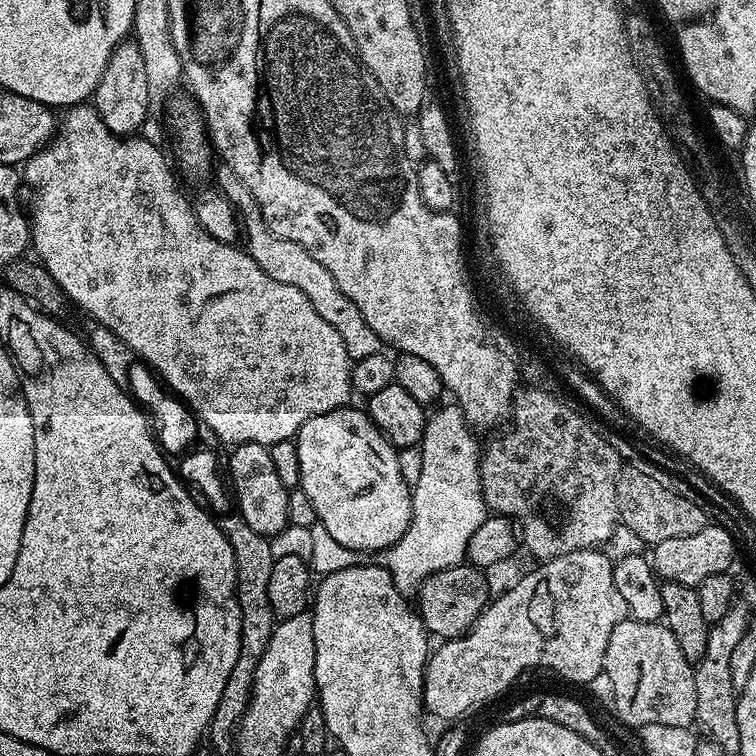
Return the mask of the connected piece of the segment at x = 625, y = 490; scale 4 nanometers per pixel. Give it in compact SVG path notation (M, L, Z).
M635 458L621 463L618 482L616 483L616 515L619 523L624 524L641 540L645 546L658 542L666 542L666 538L686 538L686 534L698 534L710 522L706 509L700 505L698 497L692 493L692 488L684 480L679 480L667 468L659 468L643 458Z

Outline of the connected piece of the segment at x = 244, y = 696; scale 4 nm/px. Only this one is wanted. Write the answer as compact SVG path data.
M229 510L217 517L217 524L234 553L236 597L239 604L240 645L238 646L238 662L234 662L234 670L230 670L230 678L226 678L226 686L222 690L222 698L212 715L212 723L208 725L207 739L212 739L212 748L216 752L233 751L234 741L240 726L240 720L248 709L248 700L252 697L254 686L254 670L258 670L258 662L262 658L266 645L270 643L272 630L276 624L276 615L269 602L269 580L274 558L271 555L270 541L247 525L239 511Z

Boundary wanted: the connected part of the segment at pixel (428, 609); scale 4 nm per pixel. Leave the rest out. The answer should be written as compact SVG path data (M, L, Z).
M465 562L436 571L424 580L416 595L416 609L431 635L438 635L442 640L452 639L472 627L490 602L490 588L485 576L481 569Z

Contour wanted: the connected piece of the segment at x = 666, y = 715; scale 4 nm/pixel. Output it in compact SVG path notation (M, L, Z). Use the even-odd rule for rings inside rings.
M631 618L618 622L614 626L614 634L606 642L604 651L603 679L608 679L612 687L612 700L616 703L616 712L624 724L633 724L641 730L652 723L661 726L674 726L691 729L697 723L696 707L698 694L694 690L694 664L682 654L682 646L678 646L678 638L663 622L642 622Z

